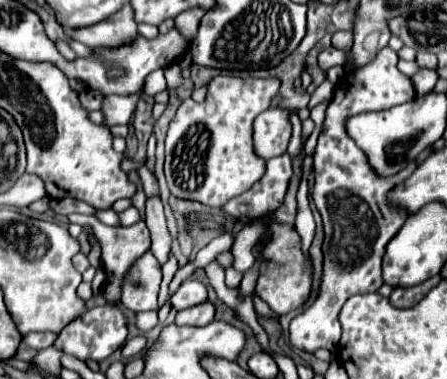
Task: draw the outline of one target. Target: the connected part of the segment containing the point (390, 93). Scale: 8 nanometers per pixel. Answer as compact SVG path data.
M384 47L370 63L344 73L334 87L334 95L328 103L324 125L318 135L314 151L314 205L324 223L324 275L316 303L290 323L290 343L308 353L314 353L320 347L334 349L338 345L338 313L350 295L372 293L382 287L384 247L408 217L402 207L394 207L390 203L388 193L398 187L402 179L408 179L416 165L410 163L406 171L400 171L390 179L378 179L370 171L370 165L362 151L358 151L354 139L346 133L348 117L364 111L390 109L414 98L410 77L400 73L396 65L398 55L390 47Z

